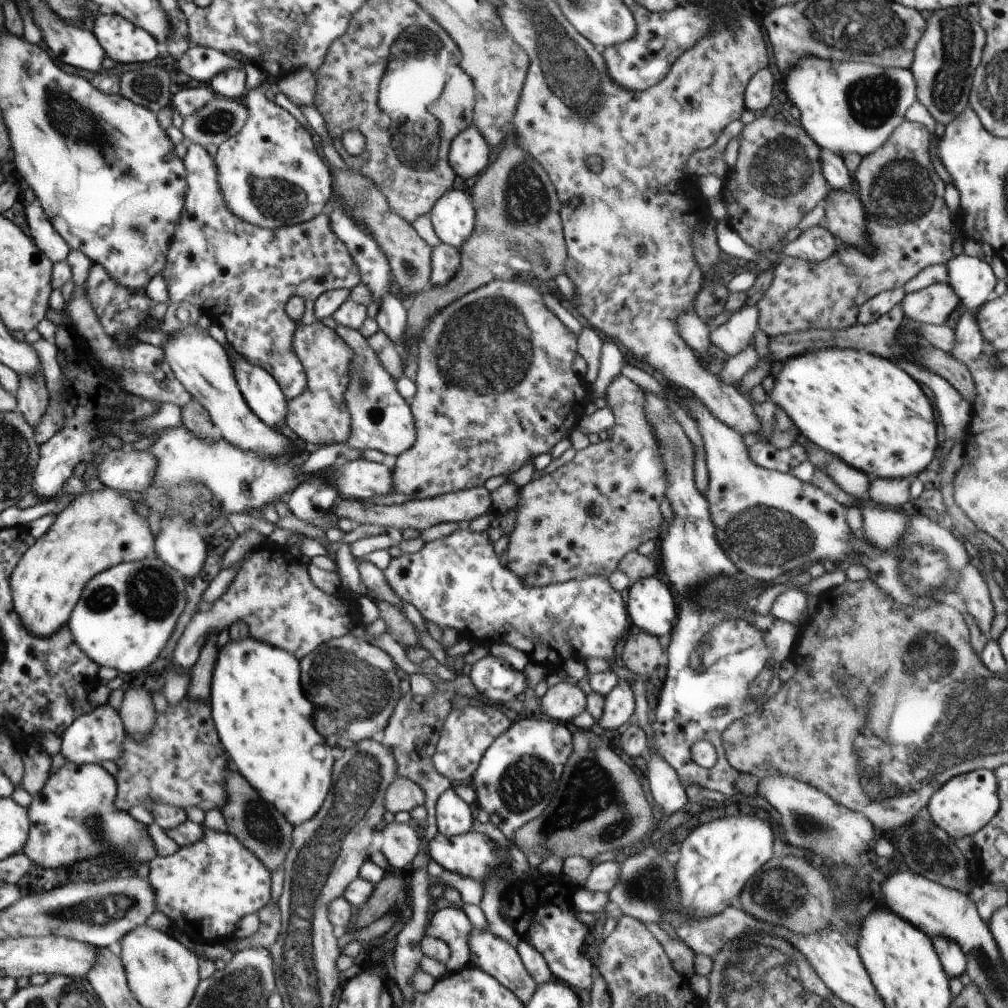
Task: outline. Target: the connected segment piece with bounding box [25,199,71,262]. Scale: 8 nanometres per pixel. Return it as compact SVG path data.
M37 199L30 205L25 205L25 215L30 232L35 237L35 243L43 249L43 252L56 262L67 260L71 248L56 232Z

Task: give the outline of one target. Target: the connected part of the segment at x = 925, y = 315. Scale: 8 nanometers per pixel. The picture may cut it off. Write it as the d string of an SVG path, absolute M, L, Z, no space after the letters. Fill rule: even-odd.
M934 283L918 292L905 294L901 304L909 320L944 325L950 314L960 304L960 298L948 283Z

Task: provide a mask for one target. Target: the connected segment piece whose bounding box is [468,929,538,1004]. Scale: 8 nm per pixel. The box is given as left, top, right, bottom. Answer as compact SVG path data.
M474 930L468 938L470 964L481 968L508 988L516 998L526 1004L538 988L534 978L526 972L517 948L512 948L504 938L488 930Z

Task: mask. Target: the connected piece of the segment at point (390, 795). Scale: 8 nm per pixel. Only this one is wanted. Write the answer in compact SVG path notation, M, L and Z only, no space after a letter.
M396 777L384 793L384 808L396 814L400 811L414 810L426 802L426 794L421 786L406 777Z

